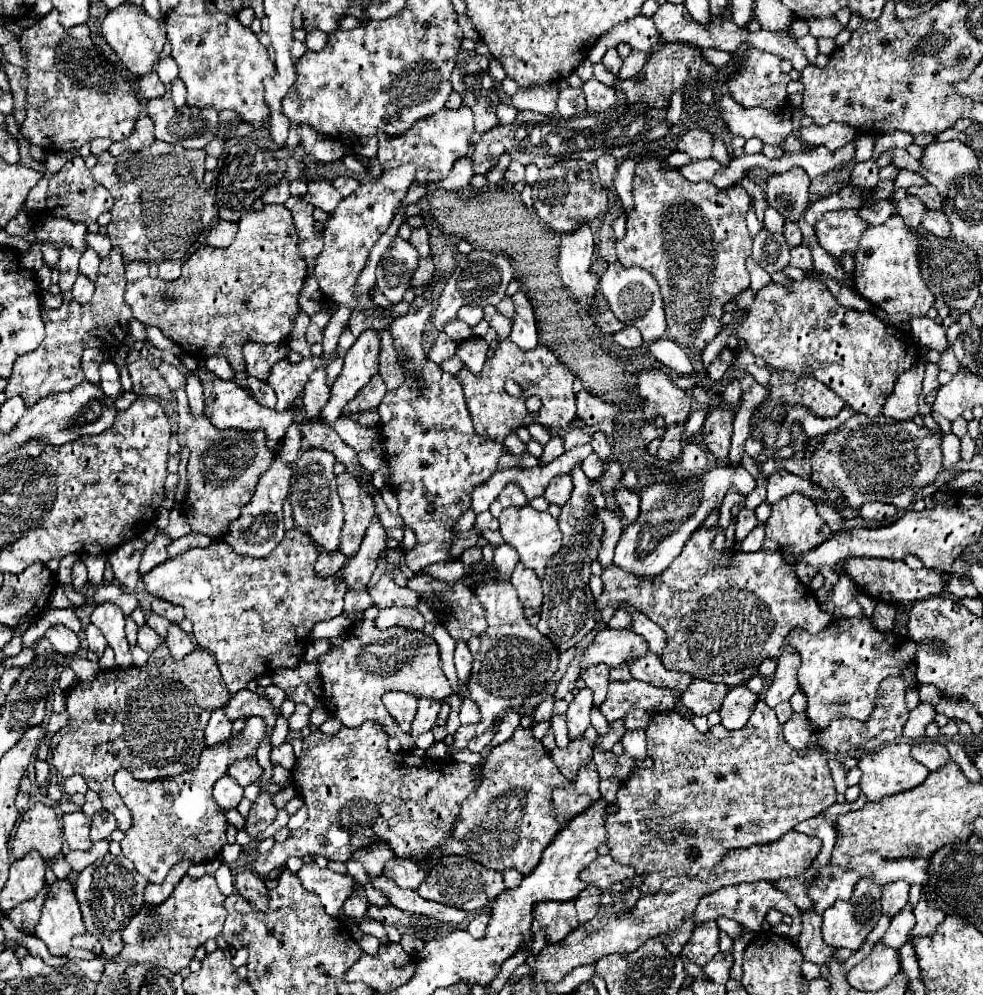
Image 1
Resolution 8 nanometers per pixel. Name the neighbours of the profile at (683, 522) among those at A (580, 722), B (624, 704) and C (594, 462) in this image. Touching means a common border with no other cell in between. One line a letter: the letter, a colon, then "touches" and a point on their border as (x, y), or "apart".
A: apart
B: apart
C: apart

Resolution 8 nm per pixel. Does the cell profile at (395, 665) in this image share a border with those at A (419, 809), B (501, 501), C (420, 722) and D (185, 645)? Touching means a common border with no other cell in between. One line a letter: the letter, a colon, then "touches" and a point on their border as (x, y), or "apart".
A: touches (372, 721)
B: apart
C: touches (431, 697)
D: apart

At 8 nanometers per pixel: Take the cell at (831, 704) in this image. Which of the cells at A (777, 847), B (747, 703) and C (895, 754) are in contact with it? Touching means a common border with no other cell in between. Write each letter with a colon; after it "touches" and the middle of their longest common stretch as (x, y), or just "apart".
A: apart
B: apart
C: apart

